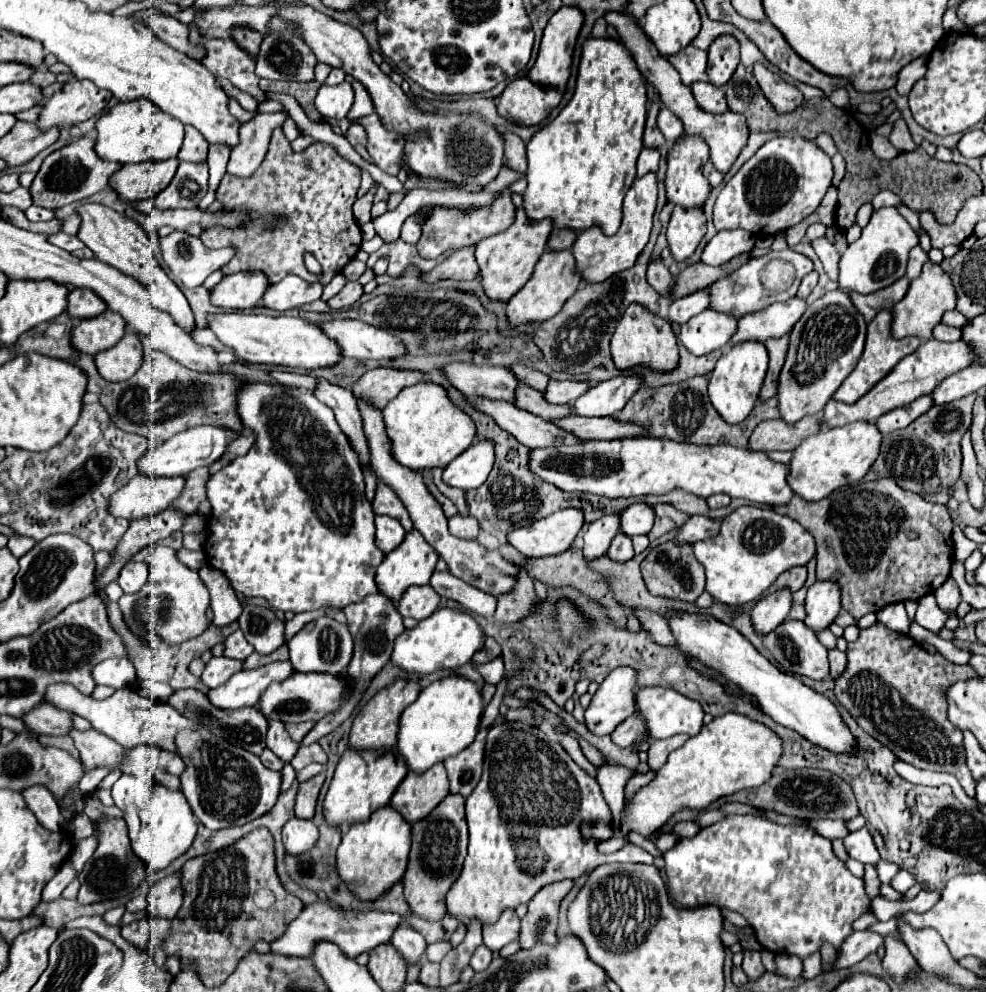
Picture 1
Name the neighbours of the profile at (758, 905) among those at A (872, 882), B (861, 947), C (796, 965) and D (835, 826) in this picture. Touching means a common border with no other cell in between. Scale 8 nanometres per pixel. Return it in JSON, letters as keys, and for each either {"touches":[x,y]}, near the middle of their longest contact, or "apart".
{"A":{"touches":[865,890]},"B":{"touches":[844,940]},"C":{"touches":[790,954]},"D":{"touches":[818,832]}}

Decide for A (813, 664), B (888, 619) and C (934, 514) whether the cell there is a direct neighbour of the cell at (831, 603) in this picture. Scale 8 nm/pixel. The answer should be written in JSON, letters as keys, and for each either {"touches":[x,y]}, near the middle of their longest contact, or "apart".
{"A":{"touches":[809,627]},"B":"apart","C":{"touches":[839,586]}}

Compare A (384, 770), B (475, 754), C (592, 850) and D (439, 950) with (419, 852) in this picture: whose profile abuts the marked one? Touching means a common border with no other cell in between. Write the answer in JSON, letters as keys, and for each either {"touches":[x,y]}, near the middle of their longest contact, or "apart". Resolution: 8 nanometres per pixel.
{"A":"apart","B":{"touches":[458,793]},"C":{"touches":[464,858]},"D":"apart"}

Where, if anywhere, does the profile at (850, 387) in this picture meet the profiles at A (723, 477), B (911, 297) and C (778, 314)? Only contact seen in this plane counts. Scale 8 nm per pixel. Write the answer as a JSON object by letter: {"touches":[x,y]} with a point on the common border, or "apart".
{"A":"apart","B":{"touches":[901,337]},"C":"apart"}

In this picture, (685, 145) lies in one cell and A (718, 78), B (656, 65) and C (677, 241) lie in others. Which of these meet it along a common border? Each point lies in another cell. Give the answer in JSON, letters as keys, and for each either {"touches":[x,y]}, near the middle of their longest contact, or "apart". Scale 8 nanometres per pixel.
{"A":"apart","B":{"touches":[703,140]},"C":{"touches":[687,207]}}

